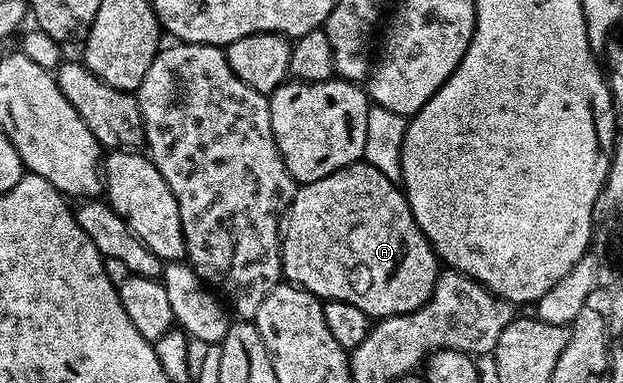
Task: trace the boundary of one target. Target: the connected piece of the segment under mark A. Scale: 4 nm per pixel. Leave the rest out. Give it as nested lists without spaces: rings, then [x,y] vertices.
[[[364,163],[349,165],[298,188],[283,217],[279,252],[281,271],[288,284],[306,289],[322,302],[352,303],[370,319],[403,315],[427,303],[439,272],[438,255],[419,223],[415,223],[402,186]]]

